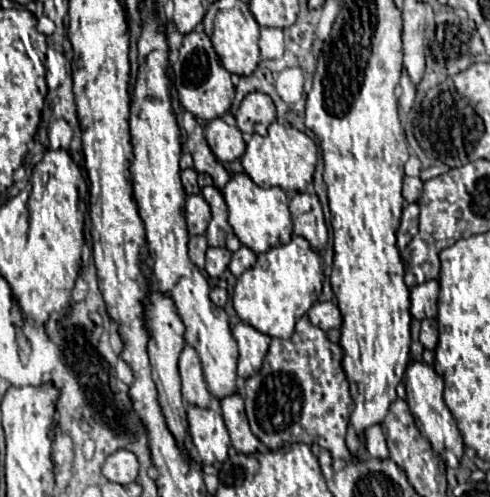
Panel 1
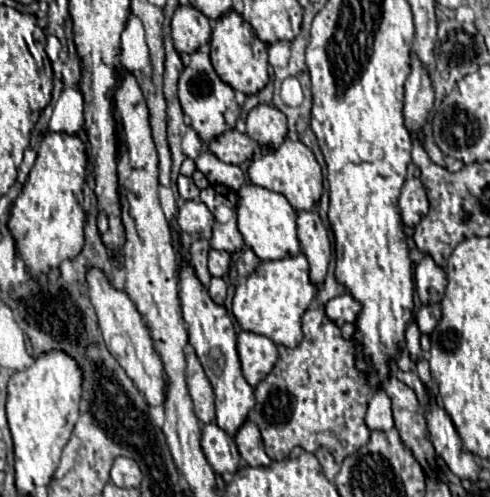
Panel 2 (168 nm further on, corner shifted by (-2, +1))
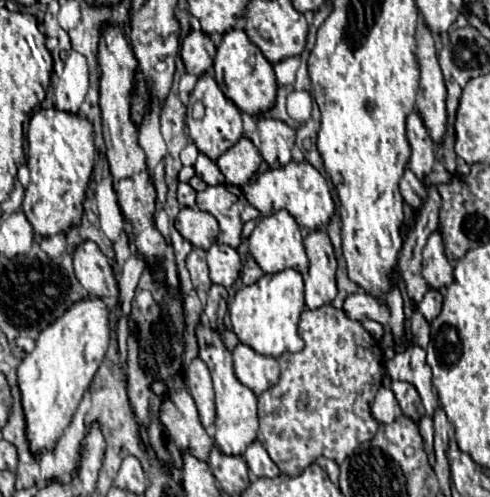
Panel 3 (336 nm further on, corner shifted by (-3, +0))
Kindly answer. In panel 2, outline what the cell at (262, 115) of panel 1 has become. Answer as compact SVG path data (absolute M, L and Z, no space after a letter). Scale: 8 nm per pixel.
M258 104L254 110L250 110L246 120L246 134L260 146L278 148L278 144L286 140L286 132L286 116L278 108Z

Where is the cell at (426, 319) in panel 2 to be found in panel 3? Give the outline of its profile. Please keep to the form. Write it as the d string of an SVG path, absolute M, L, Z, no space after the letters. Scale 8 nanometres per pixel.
M429 289L429 291L425 293L425 297L423 297L423 301L417 305L419 313L425 317L427 323L431 323L431 321L441 313L441 301L443 301L441 293L435 291L435 289Z

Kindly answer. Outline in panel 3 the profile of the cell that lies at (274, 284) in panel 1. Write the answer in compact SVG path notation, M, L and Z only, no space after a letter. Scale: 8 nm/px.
M283 269L279 273L267 273L253 285L239 289L229 305L229 315L233 332L239 337L239 341L251 345L251 349L261 355L279 357L285 351L297 353L303 349L303 339L297 333L303 309L303 277L295 269Z

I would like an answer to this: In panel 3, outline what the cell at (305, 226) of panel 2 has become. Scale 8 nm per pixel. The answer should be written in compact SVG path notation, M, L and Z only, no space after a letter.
M325 229L309 231L303 239L307 257L309 257L309 273L305 279L305 303L309 309L319 309L335 299L335 253L331 239Z

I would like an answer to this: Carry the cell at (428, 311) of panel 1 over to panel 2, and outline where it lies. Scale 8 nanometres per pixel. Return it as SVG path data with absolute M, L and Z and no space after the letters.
M424 256L420 264L416 266L416 290L422 304L436 304L442 300L446 290L446 272L430 260L430 256Z

